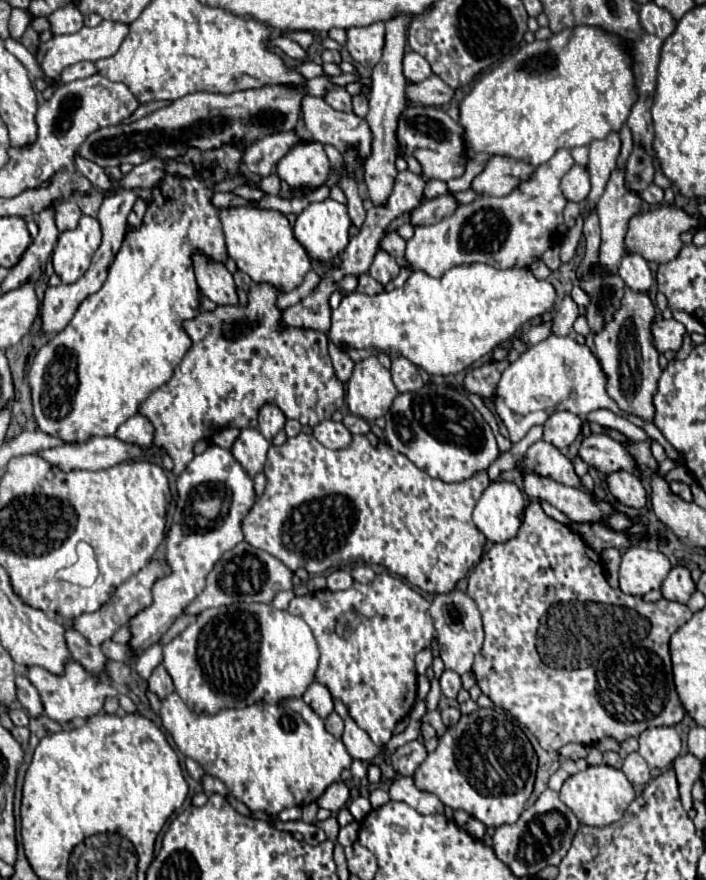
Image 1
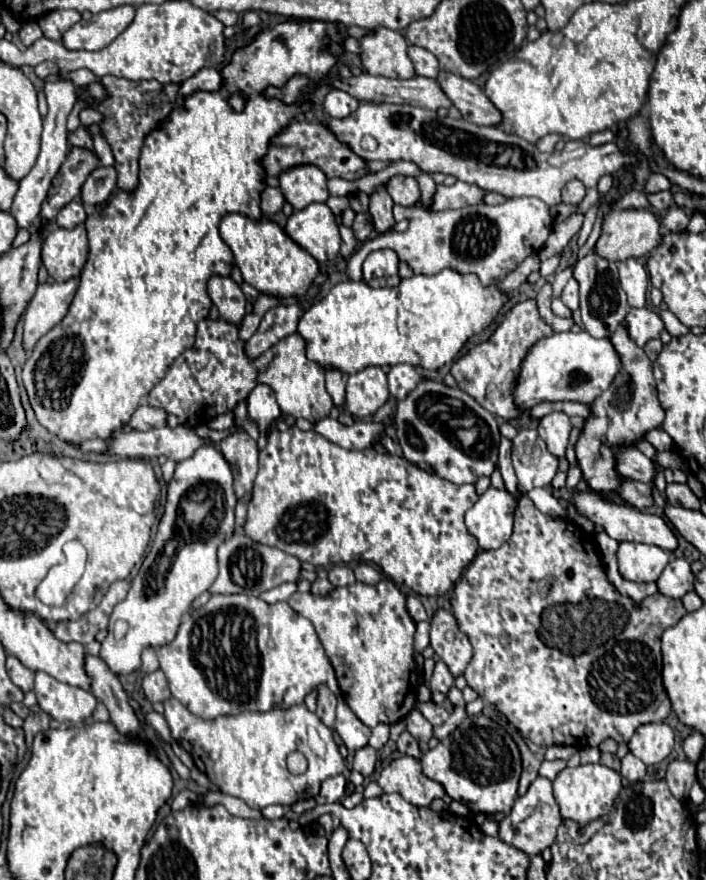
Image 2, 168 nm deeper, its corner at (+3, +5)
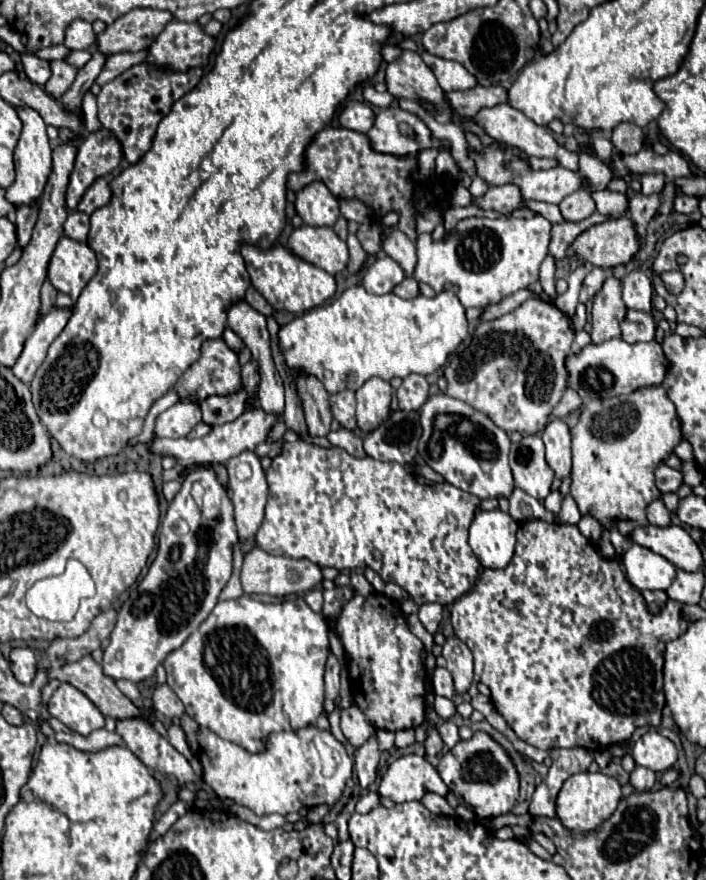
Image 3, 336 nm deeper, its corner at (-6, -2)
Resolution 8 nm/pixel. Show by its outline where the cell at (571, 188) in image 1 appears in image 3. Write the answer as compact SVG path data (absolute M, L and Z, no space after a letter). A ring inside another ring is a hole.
M576 190L564 202L560 202L560 212L568 222L580 222L596 210L592 196L586 190Z

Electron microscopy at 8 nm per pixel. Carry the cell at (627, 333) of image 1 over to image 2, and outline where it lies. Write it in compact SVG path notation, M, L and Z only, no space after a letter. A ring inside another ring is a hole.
M621 325L615 335L611 335L611 343L621 355L621 371L613 379L611 387L603 391L603 395L595 399L595 403L591 403L591 415L585 419L581 435L575 443L577 465L583 473L583 481L595 493L617 491L619 483L623 481L623 477L615 471L615 447L635 445L645 437L647 431L661 427L665 419L665 411L657 399L651 361L647 359L645 351L629 339L625 325Z

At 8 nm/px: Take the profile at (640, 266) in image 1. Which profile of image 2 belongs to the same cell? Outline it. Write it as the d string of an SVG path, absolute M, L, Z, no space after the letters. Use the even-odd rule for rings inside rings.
M625 259L619 263L619 281L629 297L631 307L645 307L645 293L649 277L645 267L637 259Z

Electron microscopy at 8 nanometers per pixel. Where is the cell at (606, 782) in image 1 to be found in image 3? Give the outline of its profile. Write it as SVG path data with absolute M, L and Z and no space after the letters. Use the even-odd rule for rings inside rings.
M580 772L580 774L574 774L570 776L560 794L558 794L558 800L556 800L556 812L558 812L558 820L568 828L568 830L574 830L574 832L590 832L590 830L596 830L604 820L608 820L618 802L622 798L622 788L618 784L618 780L602 774L602 772Z

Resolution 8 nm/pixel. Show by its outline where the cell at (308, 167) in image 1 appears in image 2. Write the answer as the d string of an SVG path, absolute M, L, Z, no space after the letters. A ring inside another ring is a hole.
M315 165L293 167L279 177L281 191L293 209L301 211L307 203L325 203L329 197L327 177Z

